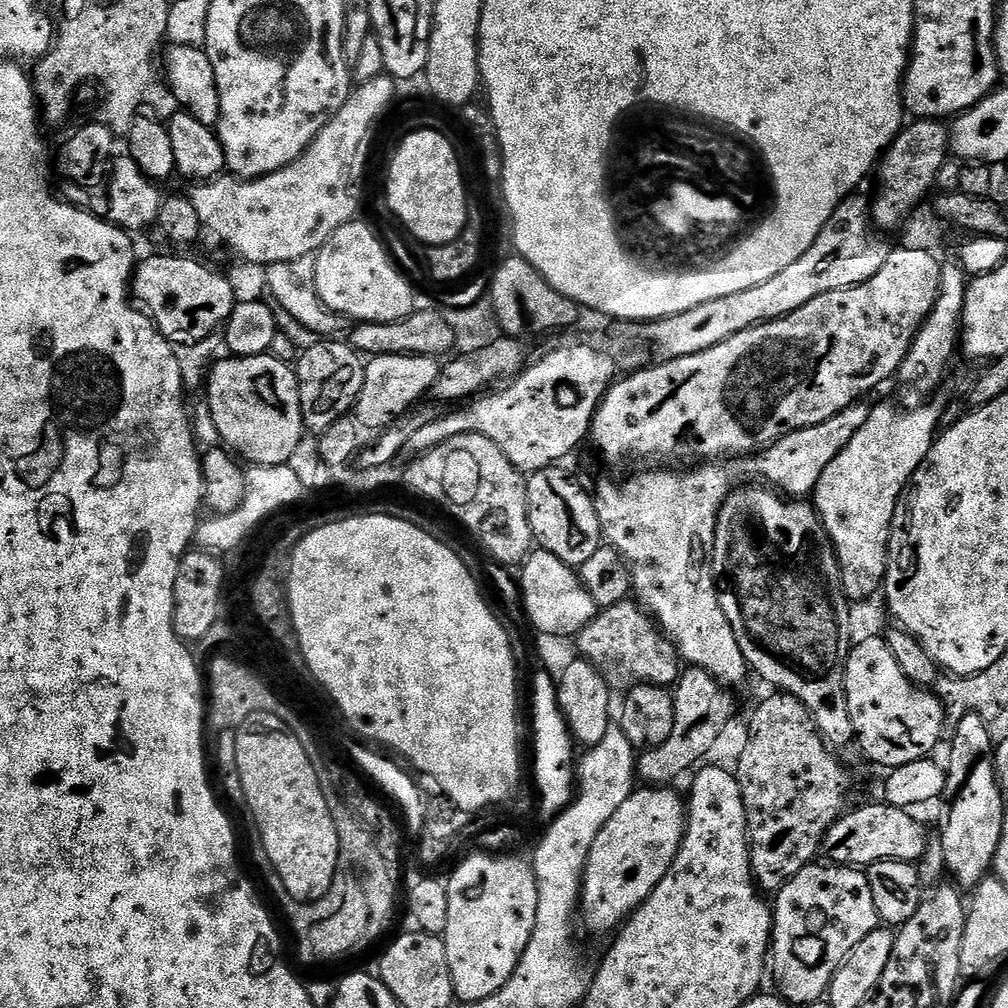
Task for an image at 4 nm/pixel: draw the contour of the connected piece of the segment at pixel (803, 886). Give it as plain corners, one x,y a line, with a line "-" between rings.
813,862
798,870
774,896
770,968
776,971
779,995
792,1006
825,999
832,976
854,946
881,924
870,882
861,869

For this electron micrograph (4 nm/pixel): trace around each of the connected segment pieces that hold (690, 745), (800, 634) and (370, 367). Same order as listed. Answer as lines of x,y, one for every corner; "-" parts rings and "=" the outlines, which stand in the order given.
688,666
681,671
680,679
674,685
674,730
670,730
670,738
666,738
662,746
641,751
636,761
636,775
641,781
644,780
645,785
675,785
674,782
679,776
687,777
701,763
699,760
719,742
720,735
727,730
728,723
736,716
736,700
728,692
731,691
706,670
=
764,486
756,487
760,488
754,489
752,496
744,496
741,500
738,498
739,495
736,494
729,496
723,506
720,507
721,517
724,518
716,521
717,541
724,542
724,540
728,540
728,549
724,552
724,569
719,569
718,572
718,591
722,614
726,614
730,626
738,638
738,646
746,658
749,669
755,675
757,672
766,683
773,684
776,687
773,689
801,700
808,708
812,720
816,723
816,731
824,737
825,741
833,749
839,750
839,748
846,747
848,743
853,743
854,740
852,723
850,722
850,710
848,709
846,690
844,689
846,642
850,640
850,614
848,612
850,601
848,595
844,592
844,583
840,577
840,563
832,545
832,539
828,536
828,532
820,520
820,513
816,511
811,503
805,502
800,498
785,498
783,495
777,494
=
374,356
364,365
362,390
354,415
361,429
383,430
405,412
412,411
431,393
440,376
441,361
434,356

